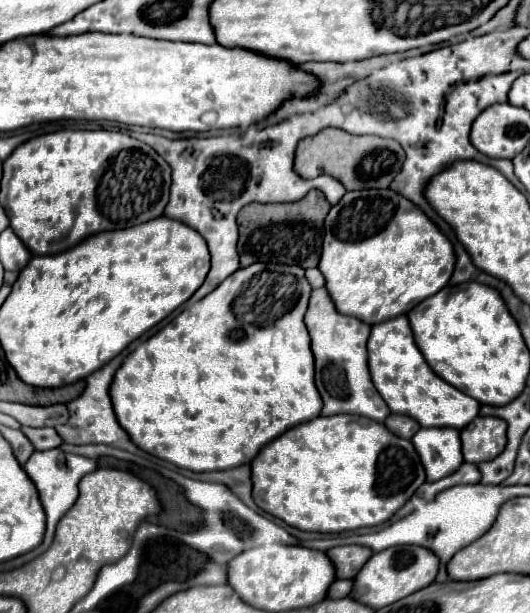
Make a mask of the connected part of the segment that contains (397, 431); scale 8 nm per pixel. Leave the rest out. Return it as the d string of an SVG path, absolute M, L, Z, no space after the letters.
M391 414L387 420L385 420L385 426L399 438L407 438L411 440L415 436L415 432L421 428L419 422L415 422L413 418L409 416L403 416L403 414Z

